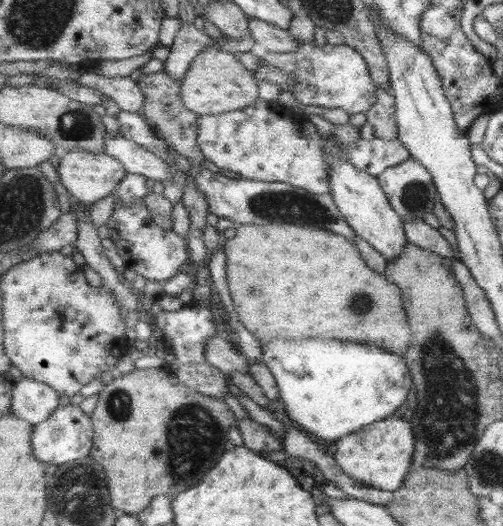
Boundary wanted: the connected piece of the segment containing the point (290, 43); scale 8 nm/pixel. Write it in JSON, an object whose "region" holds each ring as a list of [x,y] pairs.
{"region":[[[250,17],[250,33],[256,39],[256,43],[268,52],[290,54],[302,46],[302,42],[298,41],[289,30],[276,27],[260,18]]]}

